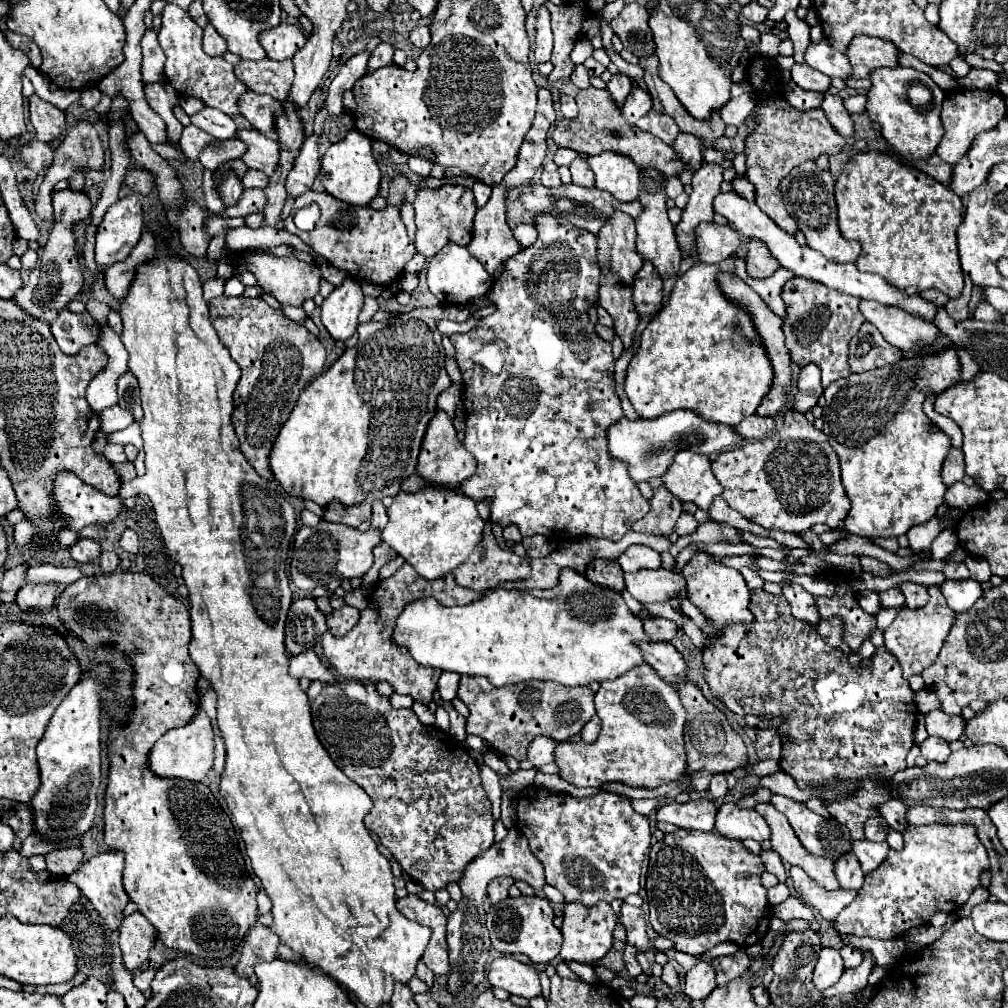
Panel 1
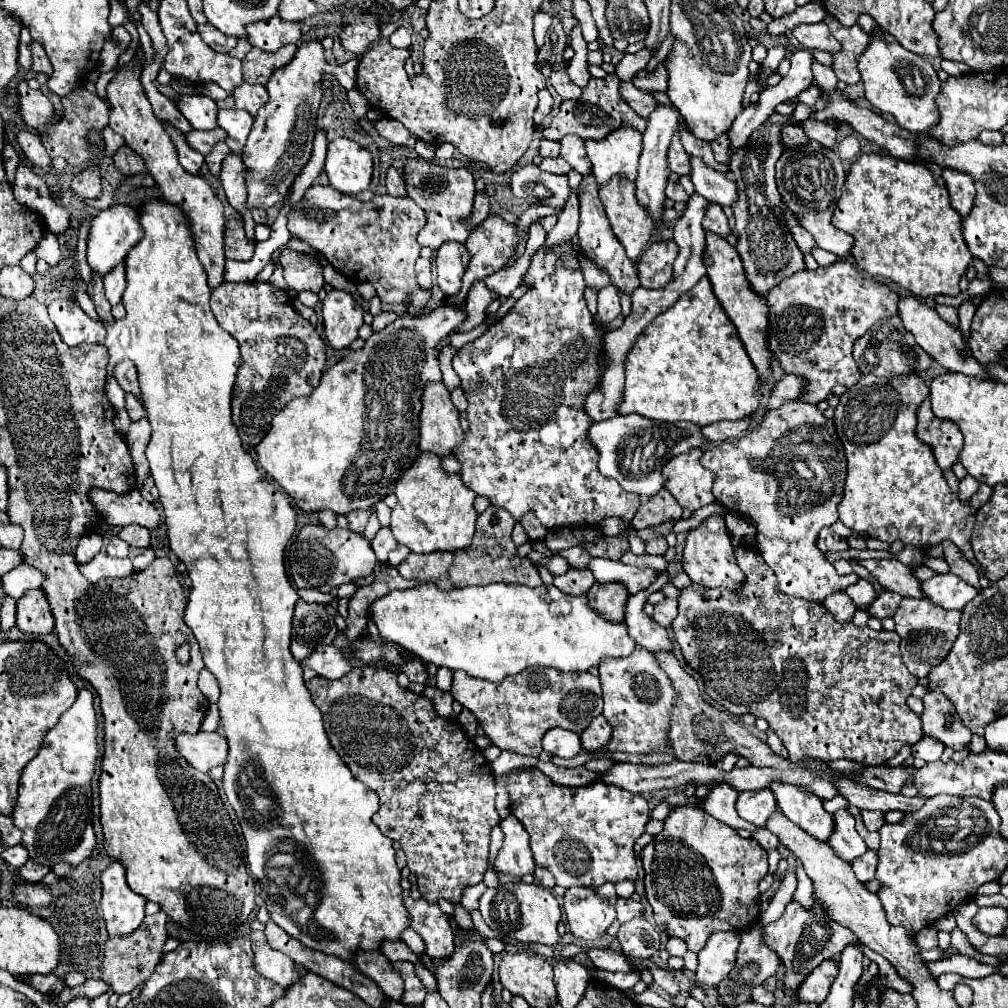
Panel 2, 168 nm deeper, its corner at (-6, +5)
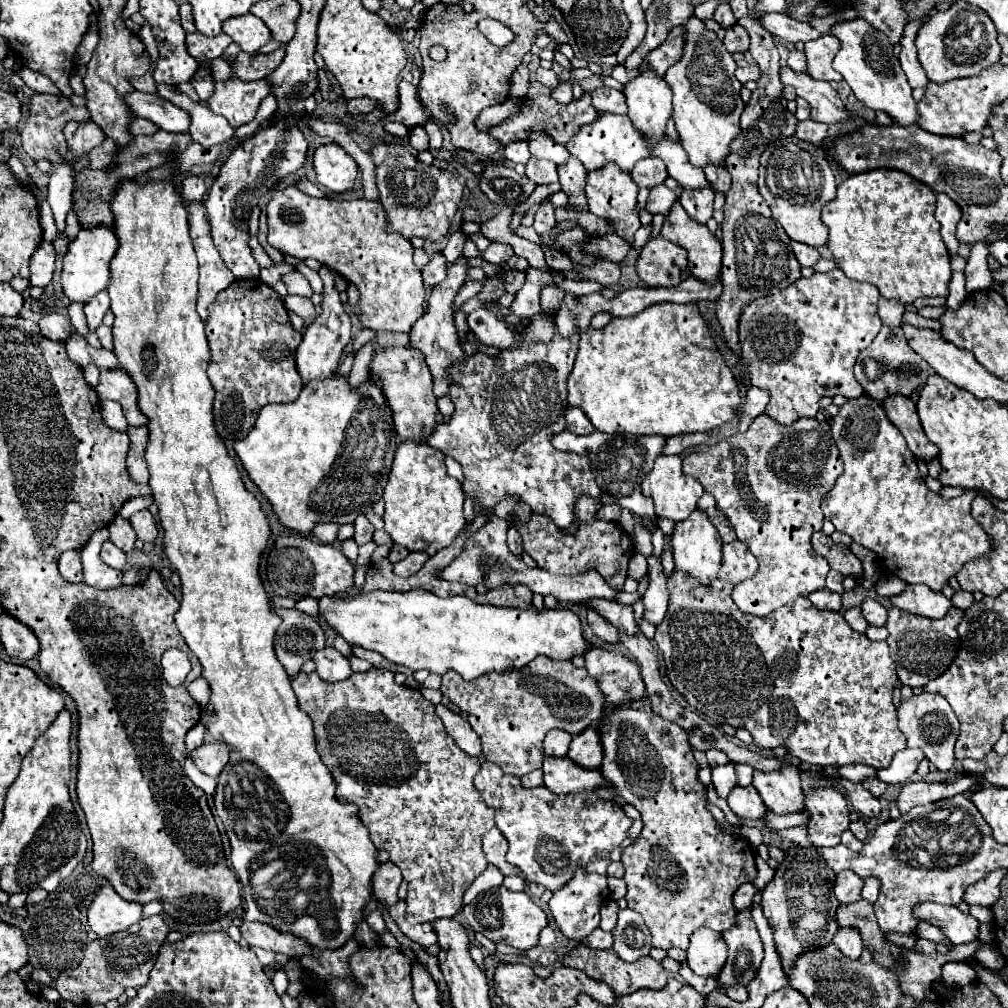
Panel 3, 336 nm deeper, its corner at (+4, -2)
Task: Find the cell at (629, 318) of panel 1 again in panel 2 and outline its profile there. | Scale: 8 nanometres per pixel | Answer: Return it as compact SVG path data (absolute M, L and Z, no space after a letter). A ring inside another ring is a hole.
M592 173L584 175L582 181L580 181L580 227L578 227L578 239L580 239L580 245L584 249L584 255L594 259L612 279L612 285L628 295L632 295L632 291L640 285L638 281L638 275L636 275L636 269L634 269L634 263L626 257L622 245L618 245L618 239L614 237L612 229L610 229L610 223L606 219L606 213L604 213L604 207L598 199L598 183L596 183L596 177Z

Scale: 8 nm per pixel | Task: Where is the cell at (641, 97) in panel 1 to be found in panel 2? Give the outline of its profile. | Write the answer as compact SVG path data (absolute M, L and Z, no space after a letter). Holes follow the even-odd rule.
M666 59L660 61L656 65L654 71L650 71L646 77L642 79L634 79L632 81L638 89L646 91L646 93L654 93L654 91L666 91L668 85L668 69L666 69Z

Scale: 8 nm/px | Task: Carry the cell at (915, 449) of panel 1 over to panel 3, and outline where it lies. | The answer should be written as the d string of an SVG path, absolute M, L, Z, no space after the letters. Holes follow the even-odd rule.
M870 396L850 398L840 406L838 414L830 422L832 438L840 450L844 462L844 472L836 480L830 494L822 500L824 516L836 526L838 532L852 536L856 544L866 546L876 552L878 562L886 566L892 574L906 580L908 584L926 584L932 590L942 590L948 578L954 576L962 564L990 552L990 542L980 524L970 516L970 502L976 492L968 490L960 498L946 500L940 494L928 490L926 482L920 482L920 472L914 454L908 450L904 436L884 414L880 400Z

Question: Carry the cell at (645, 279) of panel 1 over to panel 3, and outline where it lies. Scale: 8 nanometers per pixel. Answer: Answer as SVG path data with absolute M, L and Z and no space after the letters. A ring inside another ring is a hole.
M662 236L650 238L636 260L636 272L646 286L678 286L690 274L686 250Z

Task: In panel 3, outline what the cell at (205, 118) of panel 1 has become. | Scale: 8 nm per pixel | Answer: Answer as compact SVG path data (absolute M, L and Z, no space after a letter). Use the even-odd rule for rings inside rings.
M138 90L128 94L124 100L134 116L146 118L166 132L188 132L190 116L188 112L184 112L184 108L176 108L172 102L156 94L144 94Z

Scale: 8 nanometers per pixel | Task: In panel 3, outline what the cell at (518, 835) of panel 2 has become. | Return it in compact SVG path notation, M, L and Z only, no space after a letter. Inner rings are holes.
M492 828L484 834L484 854L486 854L488 862L494 864L504 876L510 876L510 874L520 876L522 872L516 866L508 864L506 850L508 850L508 840L504 838L504 834L498 828Z

